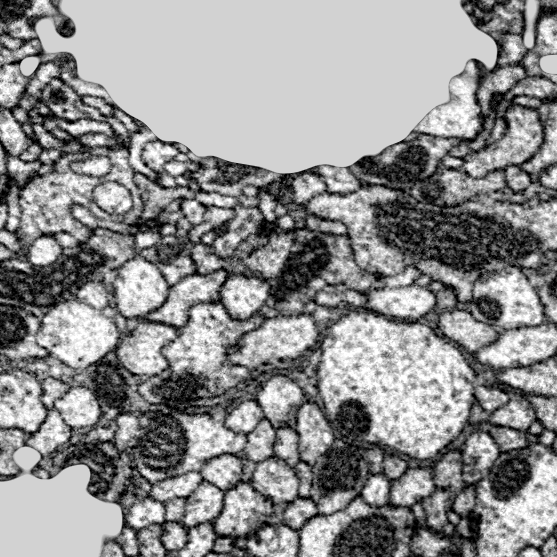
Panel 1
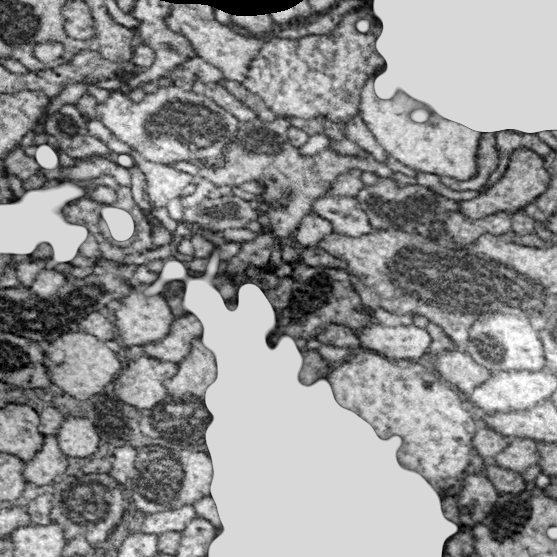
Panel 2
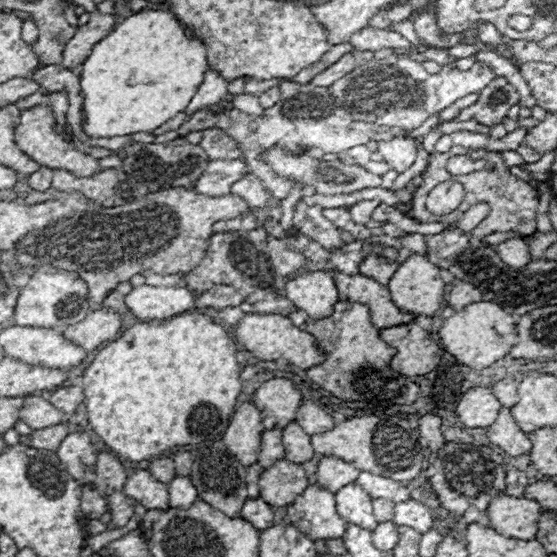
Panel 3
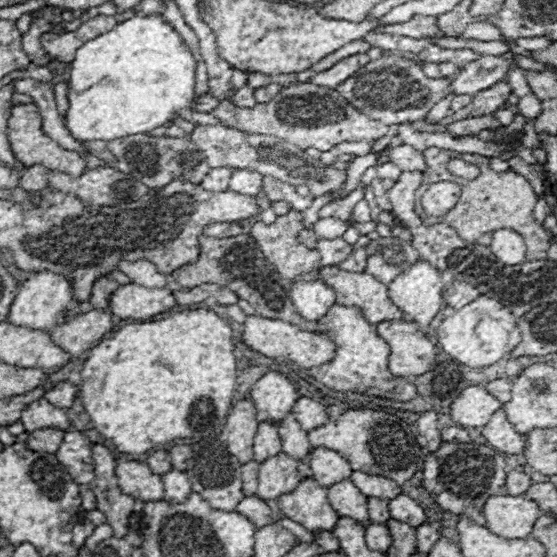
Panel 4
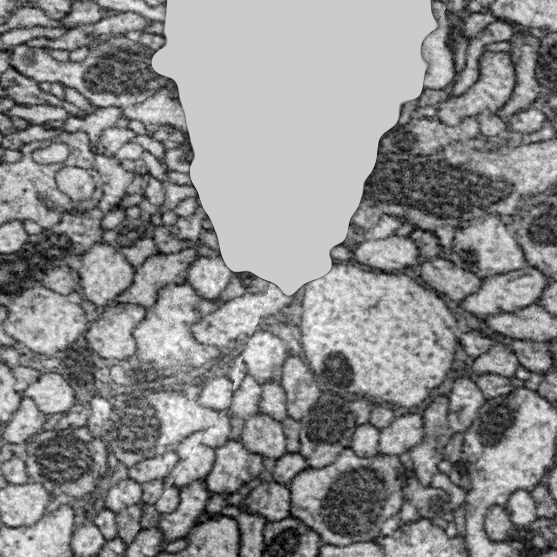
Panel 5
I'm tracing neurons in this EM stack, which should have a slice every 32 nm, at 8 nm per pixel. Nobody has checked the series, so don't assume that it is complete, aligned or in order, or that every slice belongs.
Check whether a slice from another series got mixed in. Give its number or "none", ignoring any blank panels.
none

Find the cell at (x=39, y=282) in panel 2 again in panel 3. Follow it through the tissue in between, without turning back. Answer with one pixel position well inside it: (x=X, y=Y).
(x=513, y=253)

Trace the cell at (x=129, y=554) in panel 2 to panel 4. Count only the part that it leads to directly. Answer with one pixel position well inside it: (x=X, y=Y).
(x=404, y=510)

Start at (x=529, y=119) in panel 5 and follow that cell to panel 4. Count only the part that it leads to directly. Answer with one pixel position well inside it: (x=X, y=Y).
(x=0, y=177)

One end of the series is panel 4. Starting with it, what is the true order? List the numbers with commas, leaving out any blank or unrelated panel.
4, 5, 1, 3, 2

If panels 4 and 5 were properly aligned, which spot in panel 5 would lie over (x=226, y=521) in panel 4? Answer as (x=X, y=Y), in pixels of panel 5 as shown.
(x=319, y=476)

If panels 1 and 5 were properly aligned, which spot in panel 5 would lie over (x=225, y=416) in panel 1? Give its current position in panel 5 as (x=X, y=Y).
(x=196, y=395)

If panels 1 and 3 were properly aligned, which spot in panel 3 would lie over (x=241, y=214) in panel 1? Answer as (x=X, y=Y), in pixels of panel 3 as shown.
(x=315, y=214)

